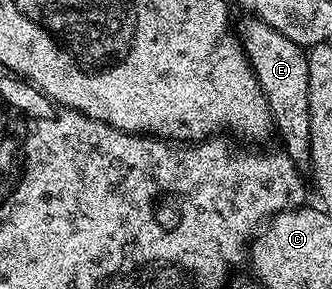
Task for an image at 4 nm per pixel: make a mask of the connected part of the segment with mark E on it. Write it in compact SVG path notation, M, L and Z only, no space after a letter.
M254 16L246 17L247 20L238 21L237 35L246 52L247 59L251 64L258 84L266 96L267 105L270 108L272 127L281 136L281 148L286 153L298 152L310 153L311 150L311 127L309 126L309 74L306 51L296 45L279 31L271 28L265 22Z

